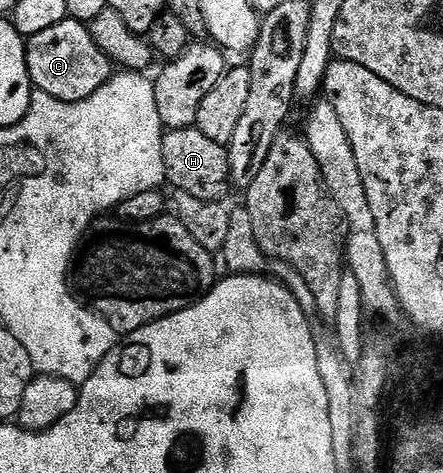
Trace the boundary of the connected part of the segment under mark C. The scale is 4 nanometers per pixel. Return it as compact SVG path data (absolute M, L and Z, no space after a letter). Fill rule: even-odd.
M69 18L26 40L26 65L30 83L37 91L69 104L96 94L116 72L108 54L96 46L89 27L81 20Z

